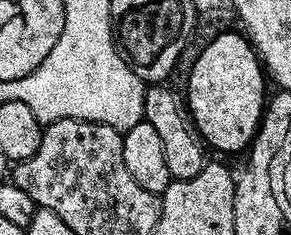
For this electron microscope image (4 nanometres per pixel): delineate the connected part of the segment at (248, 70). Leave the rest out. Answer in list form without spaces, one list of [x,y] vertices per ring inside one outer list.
[[[227,31],[219,35],[199,56],[191,67],[191,76],[187,79],[187,95],[185,91],[185,106],[189,118],[202,142],[208,148],[216,147],[219,151],[239,151],[250,148],[260,123],[263,122],[265,110],[265,95],[263,99],[263,79],[265,68],[251,45],[246,34],[238,35],[235,31]]]

